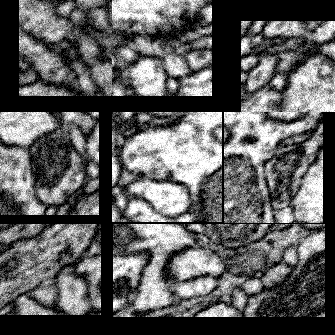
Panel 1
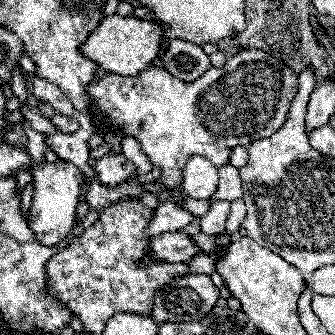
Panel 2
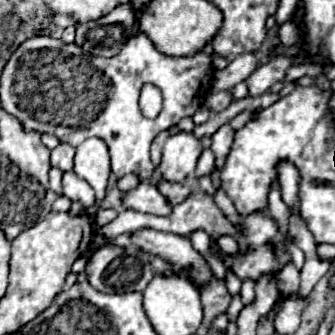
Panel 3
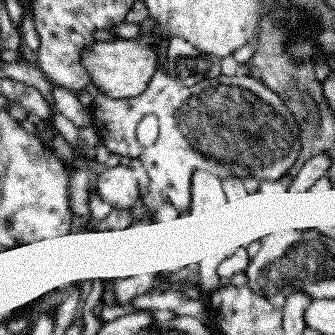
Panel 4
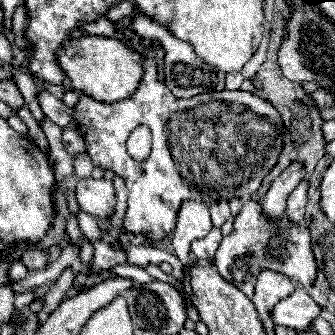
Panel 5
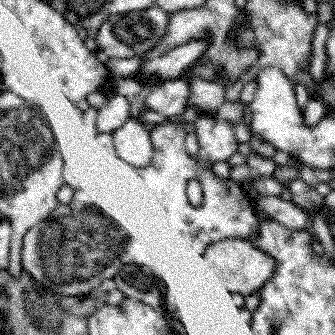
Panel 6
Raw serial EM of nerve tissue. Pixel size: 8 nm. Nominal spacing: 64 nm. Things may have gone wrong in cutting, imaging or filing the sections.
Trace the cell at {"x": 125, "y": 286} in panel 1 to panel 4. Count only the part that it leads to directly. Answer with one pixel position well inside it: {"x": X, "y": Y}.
{"x": 295, "y": 307}

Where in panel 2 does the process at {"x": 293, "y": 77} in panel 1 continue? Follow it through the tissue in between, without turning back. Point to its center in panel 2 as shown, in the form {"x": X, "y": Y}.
{"x": 126, "y": 46}

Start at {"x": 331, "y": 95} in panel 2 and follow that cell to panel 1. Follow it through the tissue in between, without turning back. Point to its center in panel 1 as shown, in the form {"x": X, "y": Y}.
{"x": 193, "y": 263}

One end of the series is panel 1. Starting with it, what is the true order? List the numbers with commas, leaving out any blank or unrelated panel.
1, 5, 4, 3, 6, 2

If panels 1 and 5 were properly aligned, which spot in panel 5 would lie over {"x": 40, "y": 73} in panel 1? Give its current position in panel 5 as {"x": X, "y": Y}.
{"x": 64, "y": 334}

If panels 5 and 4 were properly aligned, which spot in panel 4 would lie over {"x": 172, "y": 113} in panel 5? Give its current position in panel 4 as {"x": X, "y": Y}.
{"x": 175, "y": 100}

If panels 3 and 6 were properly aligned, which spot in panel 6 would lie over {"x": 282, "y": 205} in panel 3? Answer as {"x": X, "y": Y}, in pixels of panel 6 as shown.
{"x": 305, "y": 73}

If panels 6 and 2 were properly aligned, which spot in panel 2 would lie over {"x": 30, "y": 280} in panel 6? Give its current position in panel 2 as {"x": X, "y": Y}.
{"x": 291, "y": 74}

